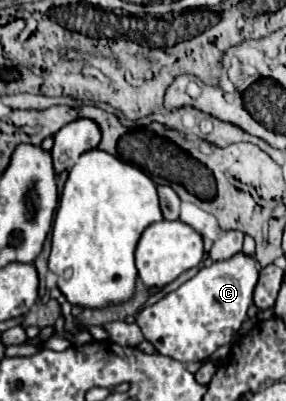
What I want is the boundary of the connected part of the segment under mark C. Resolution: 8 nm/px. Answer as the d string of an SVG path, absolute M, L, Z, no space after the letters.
M238 253L226 261L202 267L176 291L140 311L136 315L136 323L160 355L166 355L180 363L202 361L210 357L218 347L232 341L232 335L240 329L246 319L246 311L252 305L256 281L256 261L244 253Z

